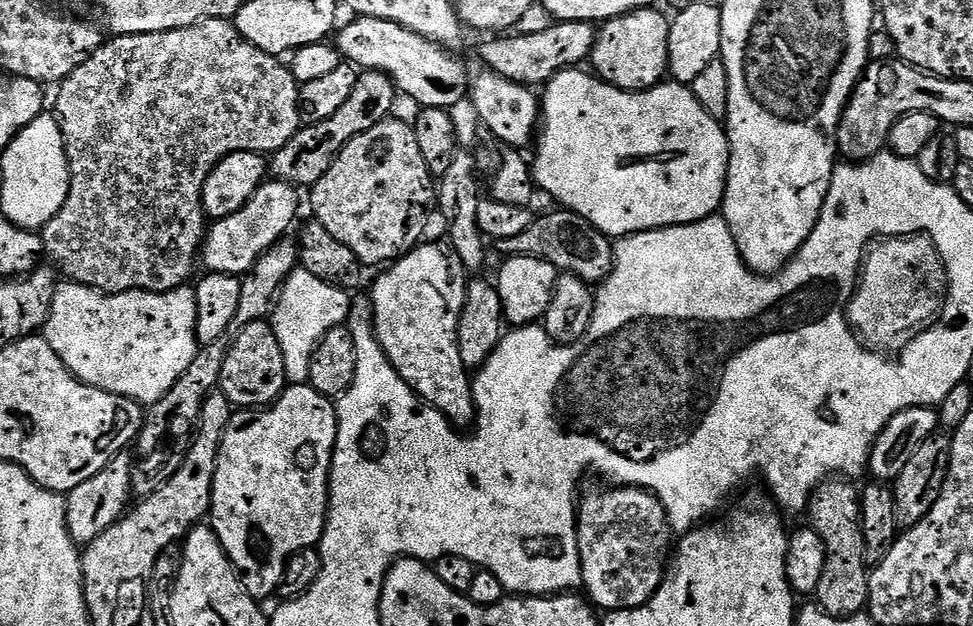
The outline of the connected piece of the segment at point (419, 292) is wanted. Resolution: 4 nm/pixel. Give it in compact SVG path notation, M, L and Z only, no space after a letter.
M421 243L400 257L376 281L373 279L372 314L376 330L376 340L382 346L386 358L398 370L398 374L410 385L421 400L436 408L457 429L468 430L476 422L476 399L472 393L473 377L458 354L458 326L460 315L466 302L466 290L470 273L464 267L462 258L451 247L440 244Z

